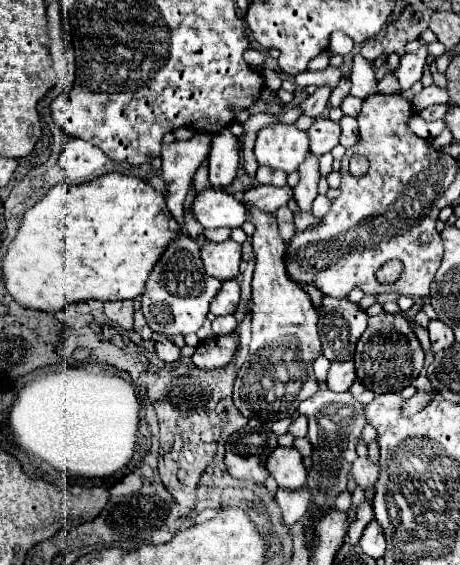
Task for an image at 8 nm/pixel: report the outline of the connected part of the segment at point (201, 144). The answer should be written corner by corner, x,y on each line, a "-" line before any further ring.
195,132
189,140
163,144
161,176
167,182
167,208
183,224
183,202
191,188
195,170
209,158
211,134

